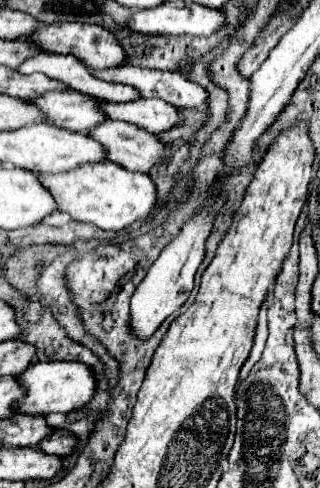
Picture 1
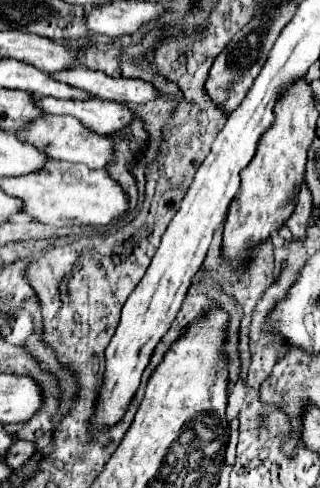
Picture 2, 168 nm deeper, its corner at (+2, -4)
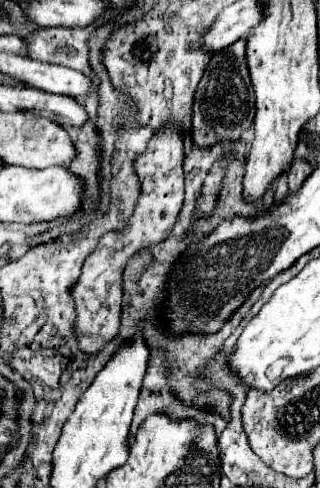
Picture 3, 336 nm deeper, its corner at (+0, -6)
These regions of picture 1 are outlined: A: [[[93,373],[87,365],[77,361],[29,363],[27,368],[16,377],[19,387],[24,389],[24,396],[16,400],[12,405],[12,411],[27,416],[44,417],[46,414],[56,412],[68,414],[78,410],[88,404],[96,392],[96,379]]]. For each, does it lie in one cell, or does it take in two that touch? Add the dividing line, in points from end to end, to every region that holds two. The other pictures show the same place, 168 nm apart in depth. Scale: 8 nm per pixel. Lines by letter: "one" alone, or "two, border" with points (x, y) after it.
A: one

